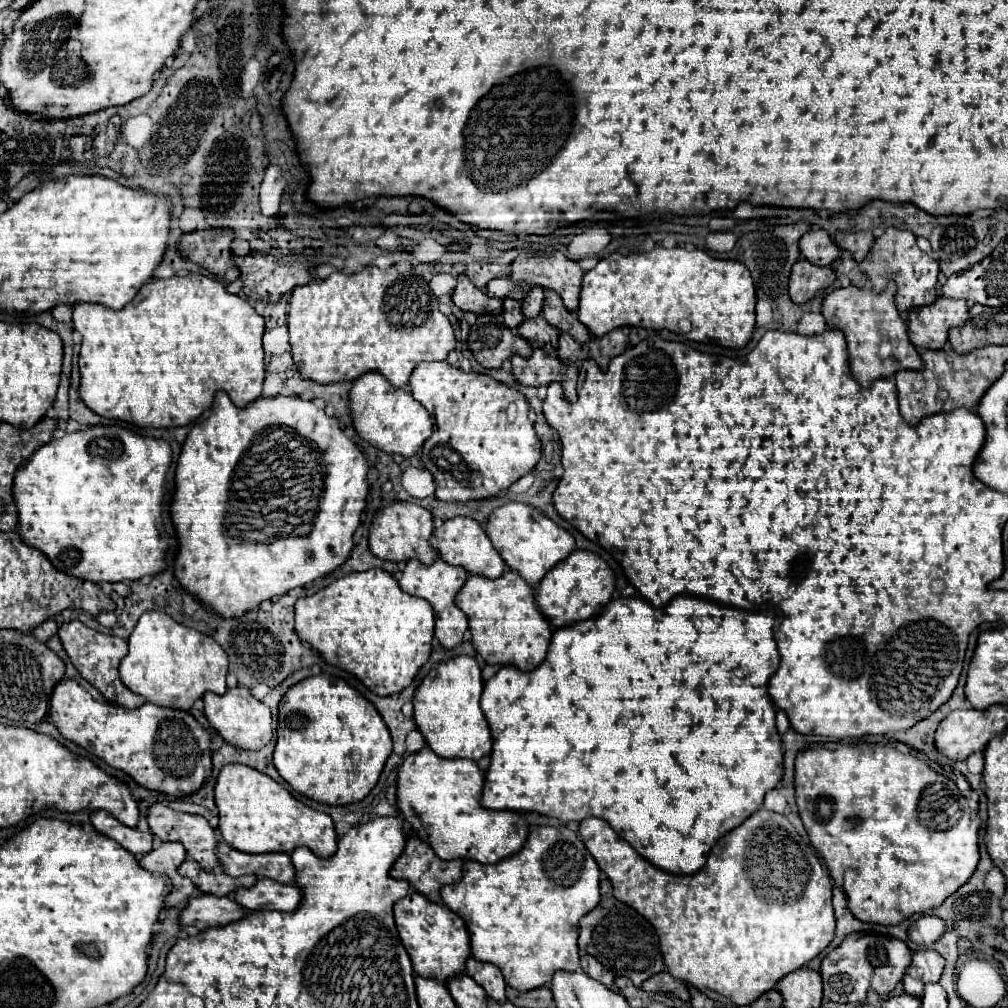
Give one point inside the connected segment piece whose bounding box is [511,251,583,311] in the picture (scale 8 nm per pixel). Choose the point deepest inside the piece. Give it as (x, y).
(555, 271)

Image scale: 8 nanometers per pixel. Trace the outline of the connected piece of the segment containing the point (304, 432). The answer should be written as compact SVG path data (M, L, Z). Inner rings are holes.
M217 391L213 407L211 407L211 415L205 421L193 425L177 461L177 471L175 471L177 489L175 489L175 497L171 505L171 517L179 535L179 553L175 559L177 581L191 595L199 597L199 601L211 605L219 615L237 617L257 607L265 599L285 595L293 587L309 585L311 581L331 573L333 569L337 569L339 565L347 561L353 549L353 535L361 523L361 513L367 505L367 493L369 493L367 473L369 473L369 463L367 463L365 453L343 433L337 417L329 417L323 407L315 405L315 401L307 401L297 395L291 395L291 397L277 395L277 397L259 397L247 407L237 407L227 397L225 391Z

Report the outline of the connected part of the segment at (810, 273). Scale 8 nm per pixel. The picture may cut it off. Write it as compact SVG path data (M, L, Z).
M799 259L791 271L789 295L795 303L805 303L813 299L817 291L829 287L833 281L835 271L831 267L819 267L807 259Z

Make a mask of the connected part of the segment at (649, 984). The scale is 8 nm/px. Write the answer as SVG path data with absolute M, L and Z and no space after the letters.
M661 971L661 973L653 975L653 977L649 977L641 987L643 987L645 991L653 991L653 993L657 993L657 991L673 993L673 995L677 995L679 999L689 1001L689 991L687 991L685 983L683 983L683 991L681 991L681 981L675 979L669 971Z

